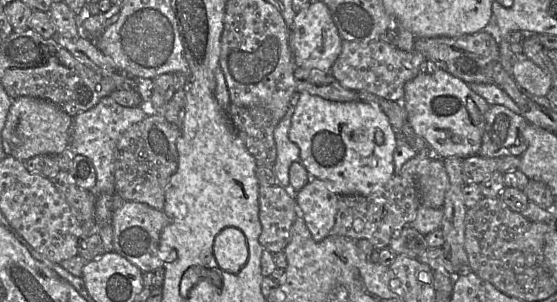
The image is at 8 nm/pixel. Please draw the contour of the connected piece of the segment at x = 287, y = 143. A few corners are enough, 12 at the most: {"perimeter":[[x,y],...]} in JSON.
{"perimeter":[[296,96],[274,130],[279,185],[290,185],[289,169],[300,150],[289,139]]}

